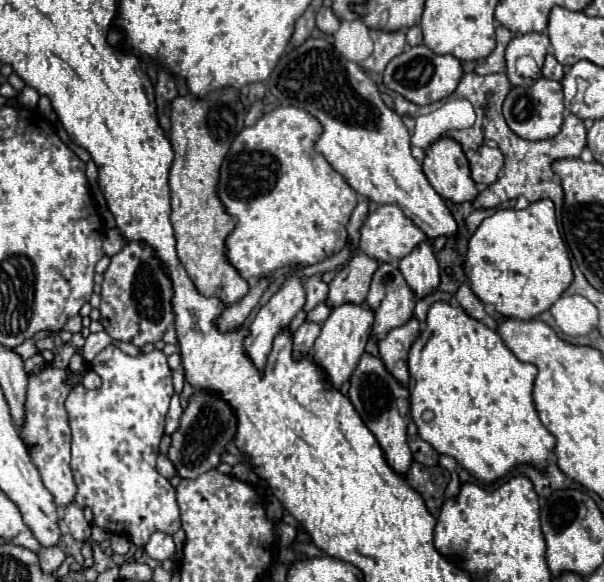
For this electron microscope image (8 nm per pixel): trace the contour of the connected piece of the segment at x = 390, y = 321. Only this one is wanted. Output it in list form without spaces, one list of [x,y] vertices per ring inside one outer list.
[[[380,264],[366,296],[366,306],[374,312],[372,338],[382,340],[388,330],[408,322],[412,318],[414,304],[414,292],[400,270],[390,264]]]

